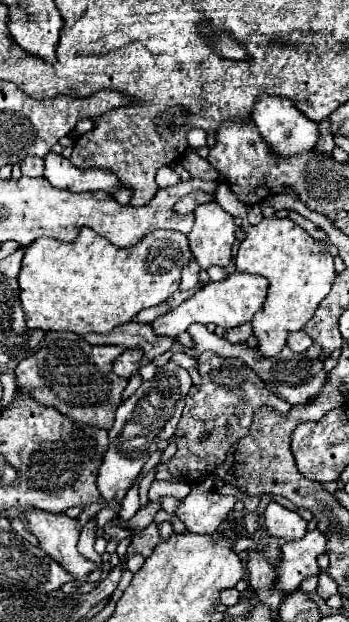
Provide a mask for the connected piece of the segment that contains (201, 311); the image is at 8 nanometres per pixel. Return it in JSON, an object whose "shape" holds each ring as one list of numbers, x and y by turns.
{"shape":[[238,271,238,273,228,275,224,281,208,283,206,287,196,291,190,299,180,303,176,309,158,317,152,323,152,327,154,327,156,335,164,335,164,337,178,337,192,323,202,323,202,325,214,323,214,325,220,325,224,329,232,329,232,327,250,323,254,319,254,315,262,309,266,295,268,295,268,281,264,277]]}

